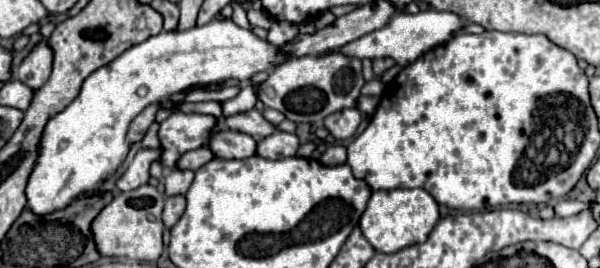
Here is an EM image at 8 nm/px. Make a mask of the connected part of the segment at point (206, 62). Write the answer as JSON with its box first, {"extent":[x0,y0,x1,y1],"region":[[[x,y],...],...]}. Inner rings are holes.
{"extent":[25,19,289,215],"region":[[[213,19],[187,31],[161,31],[133,45],[113,63],[89,75],[79,97],[57,115],[57,119],[47,123],[41,159],[37,159],[37,167],[25,189],[27,207],[37,211],[37,215],[47,215],[109,179],[129,153],[127,131],[131,121],[147,105],[169,99],[173,93],[185,91],[197,83],[205,85],[225,79],[243,81],[287,59],[289,57],[281,55],[279,47],[237,27],[233,19]]]}

